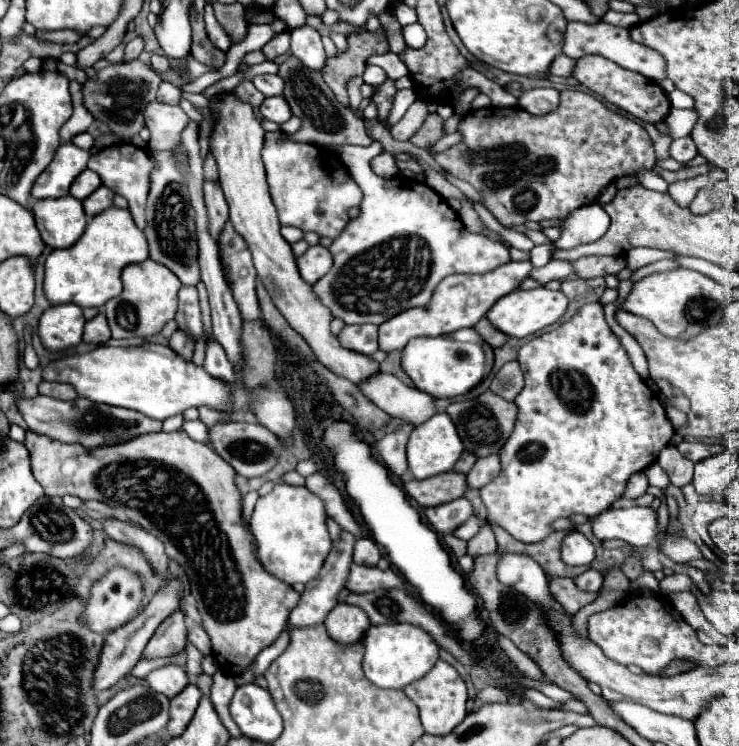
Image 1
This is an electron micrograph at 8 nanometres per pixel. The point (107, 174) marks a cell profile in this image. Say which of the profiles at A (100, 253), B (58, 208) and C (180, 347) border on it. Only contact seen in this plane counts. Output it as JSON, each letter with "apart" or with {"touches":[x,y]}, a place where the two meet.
{"A":{"touches":[134,220]},"B":"apart","C":"apart"}

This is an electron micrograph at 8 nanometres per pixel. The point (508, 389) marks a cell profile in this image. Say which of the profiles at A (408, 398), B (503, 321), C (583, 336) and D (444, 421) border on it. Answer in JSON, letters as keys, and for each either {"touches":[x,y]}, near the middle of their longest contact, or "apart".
{"A":"apart","B":"apart","C":{"touches":[523,378]},"D":"apart"}

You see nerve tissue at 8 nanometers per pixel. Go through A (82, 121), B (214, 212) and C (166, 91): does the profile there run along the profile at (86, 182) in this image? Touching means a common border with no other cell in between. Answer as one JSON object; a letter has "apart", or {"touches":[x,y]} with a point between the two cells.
{"A":"apart","B":"apart","C":"apart"}

